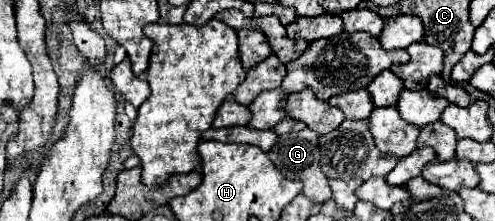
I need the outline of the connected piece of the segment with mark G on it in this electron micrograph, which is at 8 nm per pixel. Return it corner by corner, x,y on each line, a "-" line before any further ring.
302,130
302,132
290,132
290,134
284,134
278,138
276,146
270,150
270,160
274,162
274,166
286,174
288,178
292,180
300,180
304,184
304,196
310,198
312,202
318,202
318,204
324,204
326,200
332,198
332,190
328,186
328,178
322,174
320,170
320,152
318,152
318,134
314,130

